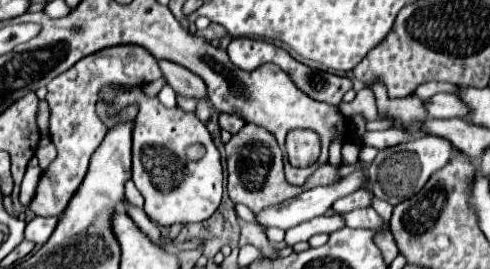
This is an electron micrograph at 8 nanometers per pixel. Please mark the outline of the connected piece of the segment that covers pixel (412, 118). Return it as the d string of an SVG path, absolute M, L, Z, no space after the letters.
M375 85L373 93L377 99L379 115L397 117L401 123L405 123L409 127L413 137L425 137L427 135L423 131L423 123L429 119L429 115L427 115L427 111L425 111L425 107L417 95L409 95L407 99L389 99L387 89L383 85Z

